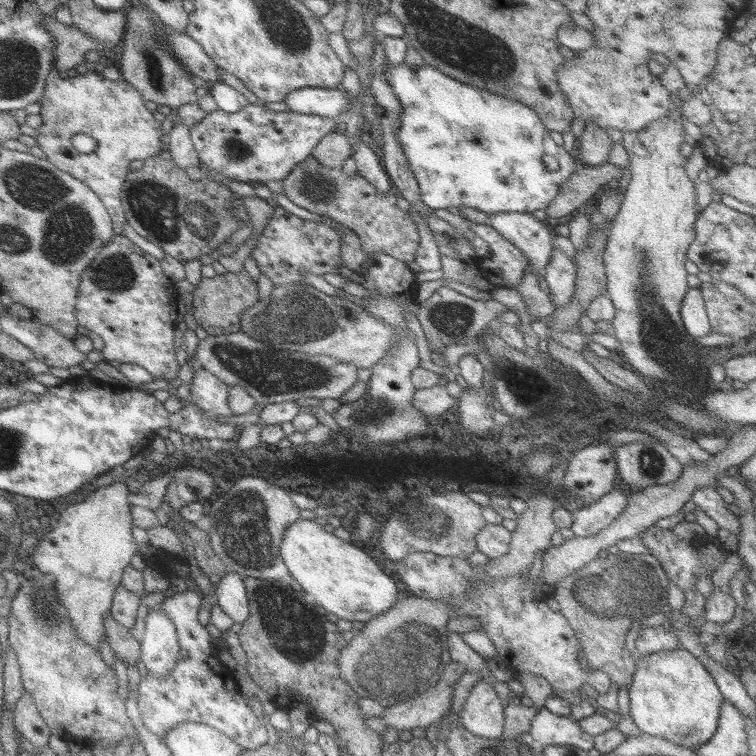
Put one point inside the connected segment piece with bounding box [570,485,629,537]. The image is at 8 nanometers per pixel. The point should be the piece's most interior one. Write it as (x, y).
(587, 520)

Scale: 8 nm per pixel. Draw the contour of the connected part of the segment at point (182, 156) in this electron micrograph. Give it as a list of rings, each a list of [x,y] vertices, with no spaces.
[[[174,124],[167,132],[166,152],[173,166],[184,170],[189,166],[198,166],[198,158],[189,138],[189,126]]]

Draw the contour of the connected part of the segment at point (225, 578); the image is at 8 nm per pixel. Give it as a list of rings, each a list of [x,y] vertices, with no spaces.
[[[226,571],[215,585],[214,595],[217,606],[234,623],[243,622],[247,618],[248,600],[240,575]]]

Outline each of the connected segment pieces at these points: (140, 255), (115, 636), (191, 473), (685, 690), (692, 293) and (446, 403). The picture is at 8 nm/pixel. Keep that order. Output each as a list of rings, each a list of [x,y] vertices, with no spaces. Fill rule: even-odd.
[[[113,234],[87,268],[79,276],[79,289],[74,306],[75,322],[83,333],[93,332],[103,341],[101,356],[105,361],[113,360],[120,364],[136,364],[151,373],[153,378],[171,380],[176,377],[178,368],[173,347],[171,306],[179,296],[174,283],[161,272],[159,261],[145,254],[123,235]]]
[[[109,614],[104,620],[104,637],[115,658],[125,665],[135,665],[139,660],[140,644],[131,636],[129,629],[119,626]]]
[[[187,468],[184,471],[171,472],[164,500],[171,512],[175,512],[189,503],[205,501],[211,492],[213,479],[204,470]]]
[[[685,649],[637,656],[634,665],[634,673],[631,675],[627,692],[629,716],[631,716],[631,720],[637,729],[642,734],[658,737],[693,751],[707,743],[711,739],[711,735],[715,733],[715,729],[717,729],[719,709],[723,699],[707,669]]]
[[[688,288],[679,308],[679,316],[685,332],[693,340],[709,335],[711,328],[698,288]]]
[[[444,383],[431,388],[415,390],[411,405],[425,417],[436,417],[455,407],[456,401],[449,396]]]

